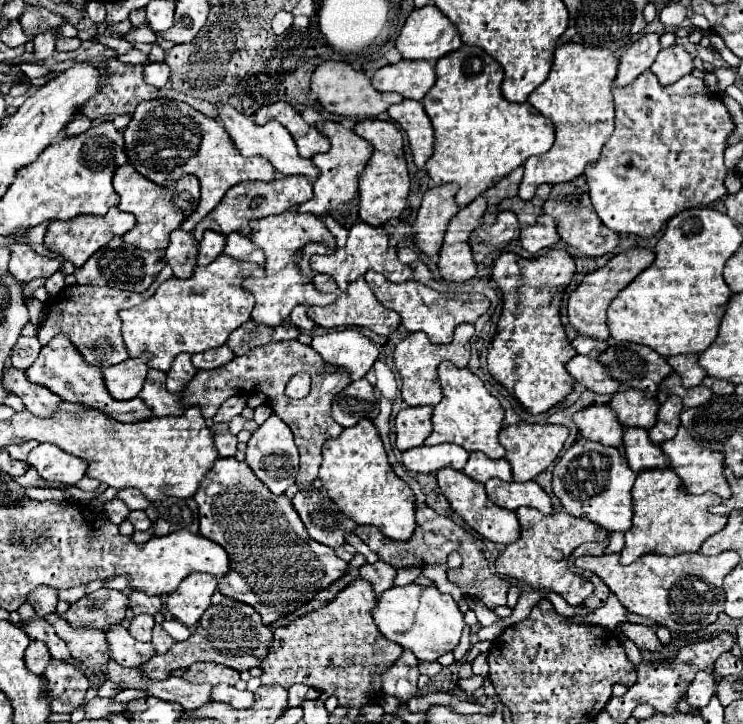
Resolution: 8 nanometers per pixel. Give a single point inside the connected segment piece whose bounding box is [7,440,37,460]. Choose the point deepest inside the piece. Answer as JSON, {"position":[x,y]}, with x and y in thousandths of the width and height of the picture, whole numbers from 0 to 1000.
{"position":[26,623]}

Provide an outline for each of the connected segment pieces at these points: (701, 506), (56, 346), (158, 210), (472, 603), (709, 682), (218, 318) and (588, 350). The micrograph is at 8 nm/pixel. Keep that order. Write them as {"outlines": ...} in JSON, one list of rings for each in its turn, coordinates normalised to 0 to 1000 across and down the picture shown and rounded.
{"outlines":[[[[903,649],[863,652],[852,671],[855,710],[852,710],[849,732],[841,735],[841,757],[836,762],[836,779],[852,779],[857,771],[863,771],[865,765],[873,765],[873,762],[900,765],[900,768],[911,768],[919,762],[938,762],[954,740],[965,738],[978,724],[978,713],[962,713],[954,707],[954,699],[962,699],[962,696],[970,696],[970,688],[965,682],[950,680],[946,685],[933,685],[933,682],[922,680],[917,660]]],[[[74,464],[66,472],[66,478],[55,481],[50,497],[42,503],[39,511],[34,511],[34,519],[39,522],[39,528],[50,528],[50,530],[66,536],[71,544],[77,544],[85,552],[131,564],[131,566],[147,572],[149,577],[155,577],[160,583],[201,580],[206,575],[203,564],[190,550],[179,550],[174,555],[152,552],[152,547],[147,547],[147,541],[141,536],[141,525],[139,525],[136,508],[114,503],[114,497],[109,497],[104,481],[98,481],[98,475],[96,475],[96,470],[90,470],[90,464]]],[[[168,227],[155,235],[152,257],[163,273],[160,290],[176,293],[184,301],[184,309],[166,326],[166,331],[190,345],[222,345],[227,340],[227,323],[238,318],[265,290],[268,282],[268,249],[262,243],[246,243],[236,251],[236,257],[217,260]]],[[[629,826],[629,831],[631,831],[631,840],[642,848],[642,856],[645,856],[647,865],[661,865],[661,862],[669,859],[669,851],[666,851],[647,829],[642,829],[642,826]]],[[[941,928],[935,934],[935,939],[927,945],[922,967],[933,975],[933,978],[946,978],[954,972],[957,961],[962,959],[962,934],[952,931],[952,928]]],[[[297,351],[281,367],[265,367],[254,387],[227,384],[211,403],[176,428],[163,428],[166,470],[176,494],[192,486],[206,486],[209,494],[201,500],[203,508],[227,514],[238,489],[265,489],[284,481],[295,481],[306,472],[308,461],[338,439],[341,409],[324,392],[327,384],[357,381],[357,373],[338,362],[316,359]]],[[[777,464],[771,470],[771,481],[777,483],[777,489],[787,489],[793,494],[806,494],[814,481],[820,481],[822,472],[806,472],[801,467],[790,467],[790,464]]]]}

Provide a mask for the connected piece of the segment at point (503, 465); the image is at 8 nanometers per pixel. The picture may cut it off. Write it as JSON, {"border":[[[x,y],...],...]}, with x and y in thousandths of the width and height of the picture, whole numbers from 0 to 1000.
{"border":[[[637,624],[623,646],[623,652],[642,663],[642,666],[655,666],[661,660],[674,660],[674,663],[688,663],[688,644],[680,633],[664,635],[658,630],[653,630],[650,624]]]}

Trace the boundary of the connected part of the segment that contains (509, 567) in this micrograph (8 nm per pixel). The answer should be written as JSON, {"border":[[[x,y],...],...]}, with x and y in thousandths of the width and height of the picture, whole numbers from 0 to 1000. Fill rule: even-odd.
{"border":[[[699,702],[696,715],[701,724],[701,743],[690,751],[685,751],[677,765],[669,771],[666,785],[669,793],[685,796],[701,804],[709,804],[717,812],[742,812],[744,818],[755,820],[763,834],[779,837],[787,831],[787,826],[798,818],[798,807],[790,804],[785,796],[771,793],[763,782],[766,765],[785,749],[812,749],[817,743],[817,735],[798,724],[795,718],[774,715],[763,707],[744,707],[744,710],[728,710],[717,702]],[[747,760],[758,762],[758,773],[747,776]]]}

